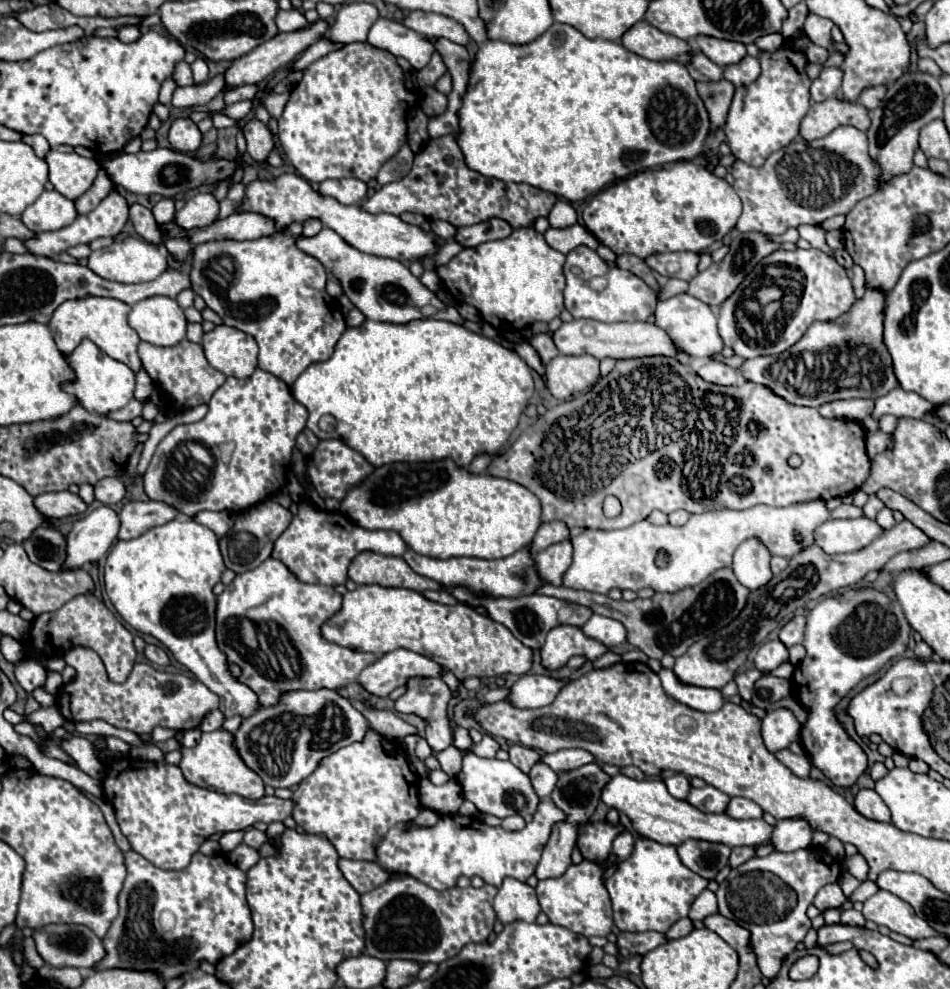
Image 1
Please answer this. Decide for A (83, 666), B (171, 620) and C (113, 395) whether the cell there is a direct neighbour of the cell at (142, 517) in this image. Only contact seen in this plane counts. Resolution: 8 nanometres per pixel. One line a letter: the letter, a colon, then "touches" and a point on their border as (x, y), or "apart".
A: apart
B: touches (148, 529)
C: apart

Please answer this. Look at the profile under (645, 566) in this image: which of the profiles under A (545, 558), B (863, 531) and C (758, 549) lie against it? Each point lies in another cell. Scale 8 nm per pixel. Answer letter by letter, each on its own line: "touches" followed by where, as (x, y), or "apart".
A: touches (571, 561)
B: touches (817, 527)
C: touches (746, 539)

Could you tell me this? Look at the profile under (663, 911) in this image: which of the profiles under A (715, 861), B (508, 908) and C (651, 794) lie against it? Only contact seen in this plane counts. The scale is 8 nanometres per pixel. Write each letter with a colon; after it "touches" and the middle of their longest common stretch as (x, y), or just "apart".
A: touches (688, 867)
B: apart
C: touches (658, 841)

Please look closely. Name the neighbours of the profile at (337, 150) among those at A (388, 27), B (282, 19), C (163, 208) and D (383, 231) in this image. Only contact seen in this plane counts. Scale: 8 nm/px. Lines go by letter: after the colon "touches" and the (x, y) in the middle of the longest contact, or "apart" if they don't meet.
A: touches (381, 49)
B: apart
C: apart
D: touches (303, 177)

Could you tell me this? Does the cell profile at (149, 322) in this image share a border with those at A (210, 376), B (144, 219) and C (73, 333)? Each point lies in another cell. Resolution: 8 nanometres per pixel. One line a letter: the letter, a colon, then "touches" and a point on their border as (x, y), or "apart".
A: touches (162, 345)
B: apart
C: touches (131, 326)

